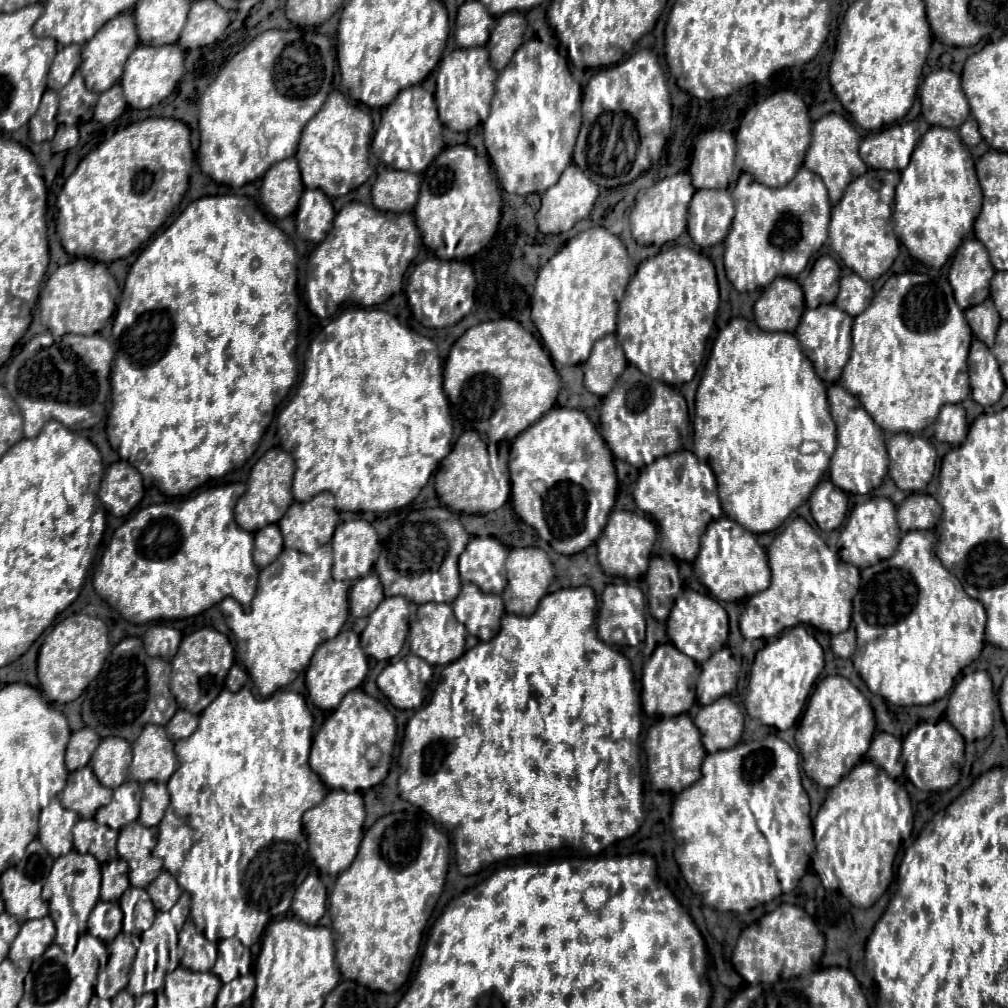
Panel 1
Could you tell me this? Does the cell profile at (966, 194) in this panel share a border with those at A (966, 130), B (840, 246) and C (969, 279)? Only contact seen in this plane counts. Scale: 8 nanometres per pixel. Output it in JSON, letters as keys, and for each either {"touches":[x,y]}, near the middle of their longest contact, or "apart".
{"A":{"touches":[962,140]},"B":{"touches":[893,211]},"C":{"touches":[960,245]}}

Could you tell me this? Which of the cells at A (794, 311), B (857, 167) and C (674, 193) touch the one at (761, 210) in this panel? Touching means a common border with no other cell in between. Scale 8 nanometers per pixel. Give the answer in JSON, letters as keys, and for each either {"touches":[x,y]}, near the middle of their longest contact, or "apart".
{"A":{"touches":[777,278]},"B":{"touches":[822,181]},"C":"apart"}

